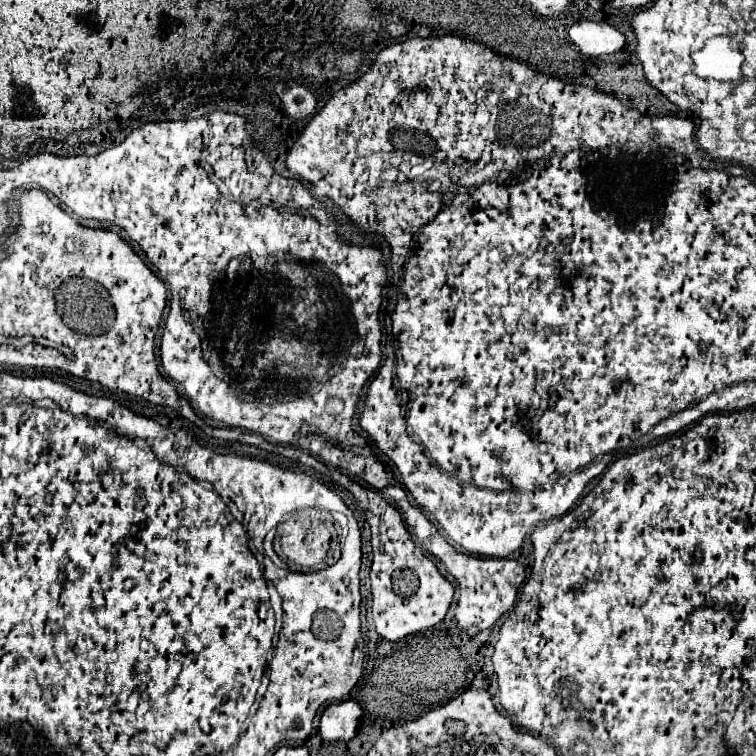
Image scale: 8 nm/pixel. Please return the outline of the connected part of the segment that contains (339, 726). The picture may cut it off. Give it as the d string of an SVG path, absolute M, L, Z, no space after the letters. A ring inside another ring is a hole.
M341 701L329 705L321 715L319 735L323 741L349 741L357 735L363 709L357 701Z

